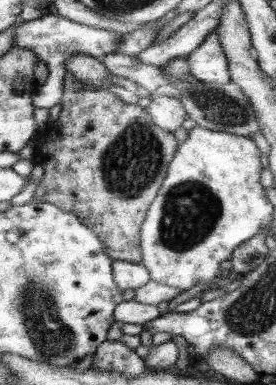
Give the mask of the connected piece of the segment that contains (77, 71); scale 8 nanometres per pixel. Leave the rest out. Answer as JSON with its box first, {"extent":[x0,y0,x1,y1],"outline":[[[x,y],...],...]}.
{"extent":[65,52,113,89],"outline":[[[76,52],[70,56],[70,58],[66,59],[65,71],[70,71],[72,73],[72,77],[77,79],[78,81],[84,82],[88,85],[94,85],[96,89],[110,89],[113,84],[108,76],[112,73],[104,67],[104,63],[98,61],[96,58],[91,55]]]}

